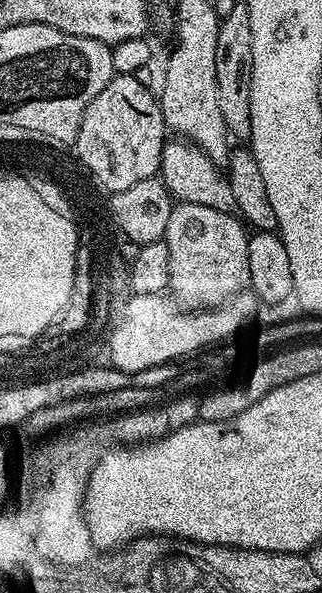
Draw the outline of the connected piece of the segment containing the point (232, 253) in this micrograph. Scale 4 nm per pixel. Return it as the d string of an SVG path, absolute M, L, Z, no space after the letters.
M197 203L176 204L169 215L169 227L165 238L169 247L170 292L187 307L216 307L234 298L237 295L234 293L242 294L251 283L248 236L244 222L235 213L213 211L213 207L201 207Z

